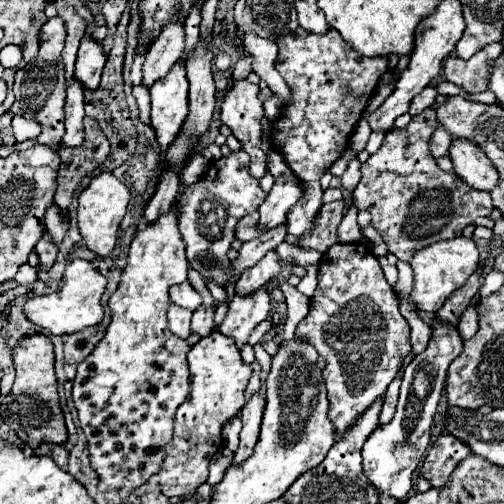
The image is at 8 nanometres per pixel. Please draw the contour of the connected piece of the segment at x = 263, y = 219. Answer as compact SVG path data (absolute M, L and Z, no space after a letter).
M272 150L266 156L268 156L266 160L268 172L274 176L274 186L266 196L266 200L262 202L262 206L258 208L258 214L260 214L258 226L264 230L270 230L284 224L288 208L292 208L292 204L296 204L296 200L300 200L304 192L300 184L296 184L296 178L292 176L292 172L288 172L288 166L284 166L284 160L280 160L278 152Z

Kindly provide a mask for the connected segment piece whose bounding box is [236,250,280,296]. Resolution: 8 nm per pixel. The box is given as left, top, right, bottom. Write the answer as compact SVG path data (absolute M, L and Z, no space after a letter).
M270 250L254 268L248 268L240 276L240 280L236 284L236 292L240 296L250 296L256 290L260 290L262 286L266 286L278 272L280 272L278 254L276 254L276 250Z

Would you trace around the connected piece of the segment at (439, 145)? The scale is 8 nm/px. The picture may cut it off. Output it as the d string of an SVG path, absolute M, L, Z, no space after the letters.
M438 124L434 134L432 134L432 138L430 138L430 152L432 152L432 156L438 158L438 156L448 154L450 142L452 142L452 136L448 132L444 132L444 128Z

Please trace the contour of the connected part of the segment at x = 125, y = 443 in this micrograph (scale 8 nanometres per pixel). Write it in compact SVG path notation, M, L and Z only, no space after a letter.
M172 208L158 222L136 232L120 284L108 300L112 312L108 330L76 370L72 400L88 440L90 466L98 474L100 492L138 488L160 472L164 448L174 432L174 414L190 392L186 354L192 346L174 336L166 320L168 288L184 282L188 270L176 220L178 212Z

